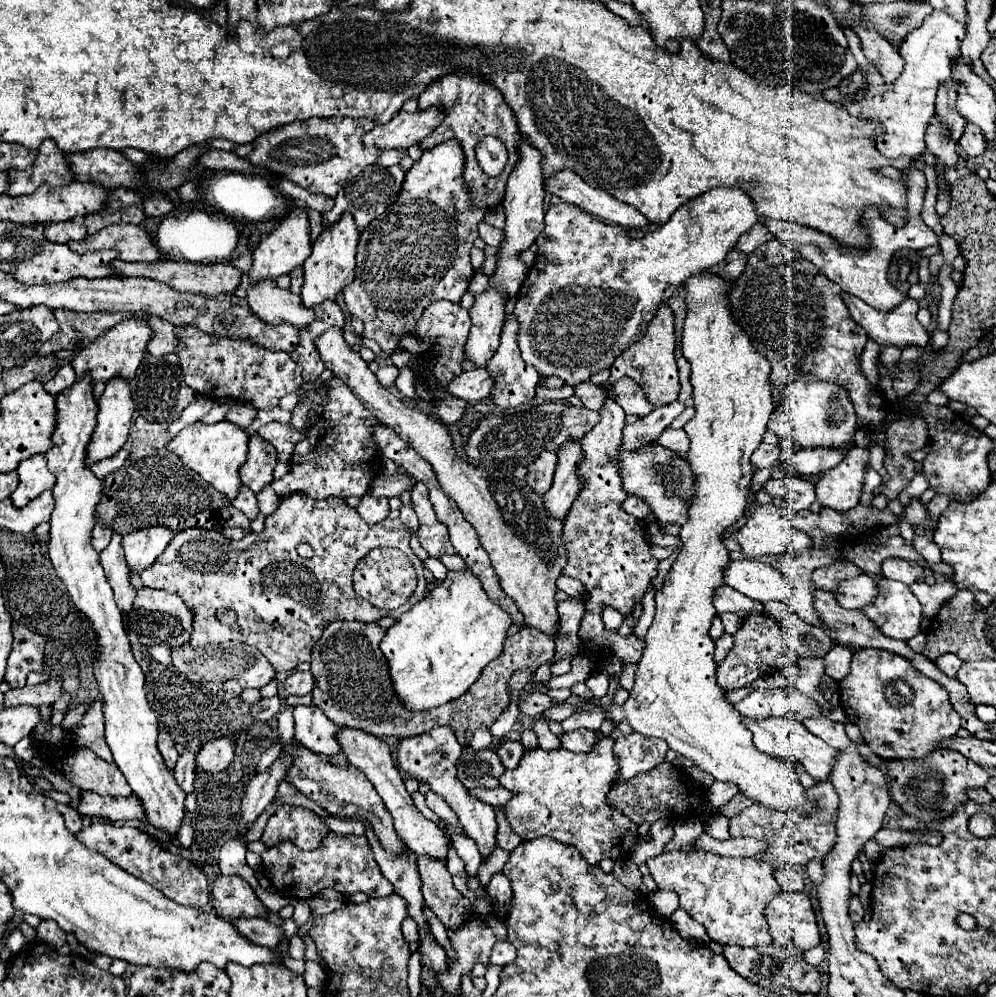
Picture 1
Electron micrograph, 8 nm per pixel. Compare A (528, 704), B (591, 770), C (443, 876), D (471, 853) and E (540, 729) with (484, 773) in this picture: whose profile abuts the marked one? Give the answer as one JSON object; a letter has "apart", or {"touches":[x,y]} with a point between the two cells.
{"A":"apart","B":{"touches":[500,776]},"C":"apart","D":"apart","E":"apart"}

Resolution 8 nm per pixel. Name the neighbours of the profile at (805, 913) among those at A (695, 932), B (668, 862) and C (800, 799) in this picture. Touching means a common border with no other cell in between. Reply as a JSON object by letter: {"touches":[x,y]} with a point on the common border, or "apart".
{"A":"apart","B":{"touches":[766,918]},"C":"apart"}

